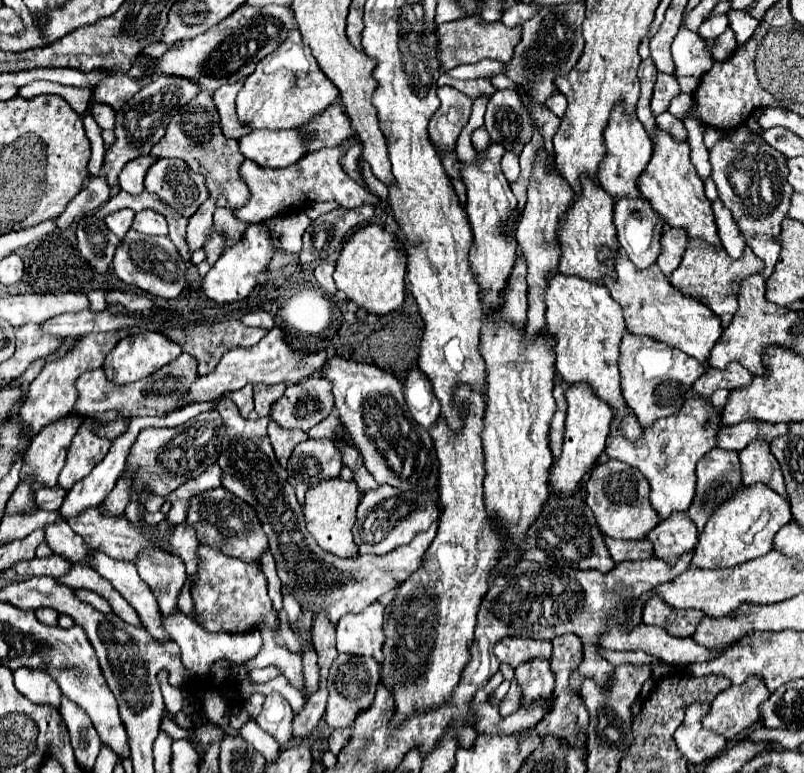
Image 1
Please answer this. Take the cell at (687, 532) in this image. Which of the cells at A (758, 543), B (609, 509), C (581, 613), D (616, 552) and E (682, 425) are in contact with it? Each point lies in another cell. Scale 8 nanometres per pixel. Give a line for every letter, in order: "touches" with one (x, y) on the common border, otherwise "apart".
A: touches (697, 541)
B: touches (653, 528)
C: touches (675, 560)
D: touches (652, 545)
E: touches (672, 513)

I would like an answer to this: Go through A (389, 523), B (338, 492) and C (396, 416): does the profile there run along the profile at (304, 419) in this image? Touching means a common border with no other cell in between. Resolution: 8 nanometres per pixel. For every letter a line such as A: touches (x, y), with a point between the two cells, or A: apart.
A: apart
B: apart
C: touches (330, 390)

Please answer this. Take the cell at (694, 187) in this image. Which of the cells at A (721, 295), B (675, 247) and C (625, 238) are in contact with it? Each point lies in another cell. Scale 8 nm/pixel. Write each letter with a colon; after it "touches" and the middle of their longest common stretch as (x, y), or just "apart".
A: touches (705, 241)
B: touches (681, 228)
C: touches (655, 210)

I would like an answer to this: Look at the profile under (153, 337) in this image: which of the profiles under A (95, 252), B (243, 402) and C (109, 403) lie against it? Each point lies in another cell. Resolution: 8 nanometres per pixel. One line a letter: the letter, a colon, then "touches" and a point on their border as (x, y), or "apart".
A: apart
B: apart
C: touches (141, 378)

